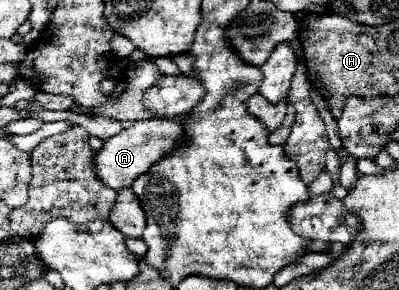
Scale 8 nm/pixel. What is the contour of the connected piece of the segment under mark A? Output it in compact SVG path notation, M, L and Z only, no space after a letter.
M139 120L131 128L103 142L103 148L93 156L93 172L105 186L113 190L129 188L141 172L147 172L153 162L157 162L161 156L167 156L167 152L171 152L181 140L183 126L175 120Z

